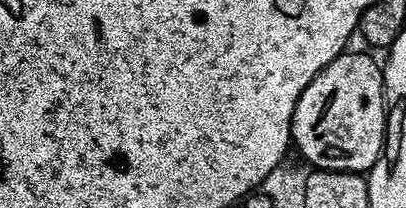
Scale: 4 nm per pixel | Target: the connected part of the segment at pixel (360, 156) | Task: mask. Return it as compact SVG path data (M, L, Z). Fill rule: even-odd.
M346 51L338 55L327 67L311 79L311 83L299 95L297 106L293 112L293 135L291 138L295 149L306 157L313 169L334 169L348 173L364 174L372 169L373 164L380 159L385 147L385 119L387 106L385 104L385 74L379 61L369 51L352 53Z

